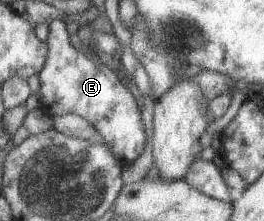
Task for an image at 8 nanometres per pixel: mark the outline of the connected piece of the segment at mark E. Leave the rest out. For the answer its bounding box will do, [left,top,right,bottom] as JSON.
[37,20,144,164]

